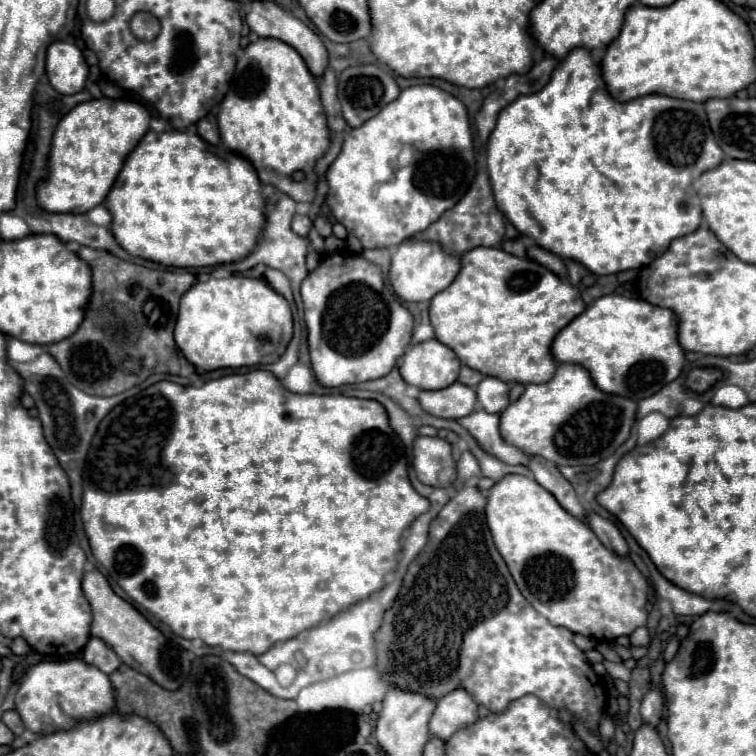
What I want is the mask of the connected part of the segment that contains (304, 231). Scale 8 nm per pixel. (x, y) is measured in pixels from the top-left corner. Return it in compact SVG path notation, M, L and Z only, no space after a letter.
M297 214L297 216L293 218L293 232L299 234L299 236L303 236L303 238L307 238L311 226L313 226L313 222L311 222L311 218L305 216L305 214Z

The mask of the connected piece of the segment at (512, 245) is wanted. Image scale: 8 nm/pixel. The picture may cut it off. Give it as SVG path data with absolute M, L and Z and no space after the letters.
M521 238L505 240L505 242L503 242L503 250L509 252L509 254L515 254L515 256L519 256L519 258L525 256L525 244L521 242Z

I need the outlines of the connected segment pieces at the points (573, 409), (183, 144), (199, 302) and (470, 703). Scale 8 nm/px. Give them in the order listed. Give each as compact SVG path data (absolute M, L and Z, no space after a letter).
M559 364L555 376L545 384L527 384L521 398L501 412L503 440L515 448L547 458L557 466L593 466L629 438L637 420L637 402L603 394L583 366Z
M149 130L137 148L127 156L115 186L105 198L113 214L113 236L133 256L153 260L173 268L199 268L223 262L239 262L257 246L265 226L265 196L251 162L239 154L221 158L215 152L201 150L203 138L183 130Z
M229 276L193 284L181 298L175 342L199 370L241 368L277 362L293 338L289 302L261 278Z
M455 688L451 694L439 698L437 708L429 720L429 730L441 740L449 740L453 732L473 724L477 718L477 702L467 690Z

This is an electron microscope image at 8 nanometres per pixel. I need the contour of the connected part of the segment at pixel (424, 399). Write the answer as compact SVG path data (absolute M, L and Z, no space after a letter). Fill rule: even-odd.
M455 382L443 390L433 390L433 392L423 390L419 394L419 402L425 412L429 412L437 418L459 420L475 410L477 398L475 398L475 390L471 386Z

